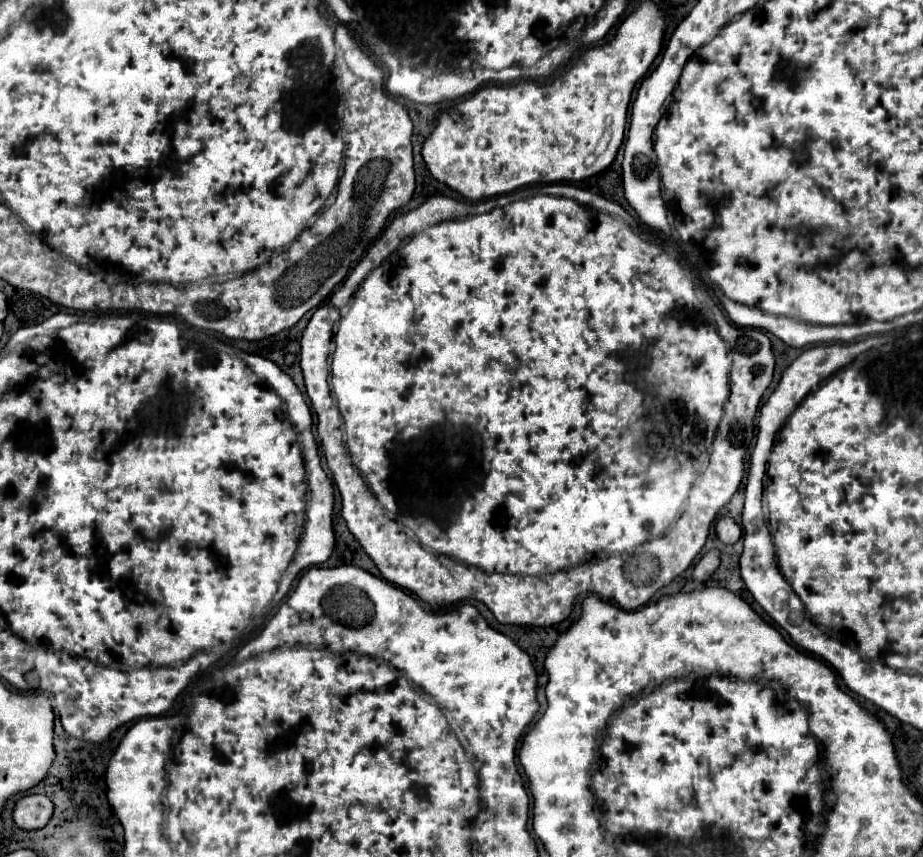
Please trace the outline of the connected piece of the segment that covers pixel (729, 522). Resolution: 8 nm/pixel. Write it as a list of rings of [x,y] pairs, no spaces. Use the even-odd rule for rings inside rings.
[[[720,516],[720,518],[716,520],[716,534],[718,534],[720,542],[724,542],[724,544],[734,544],[734,542],[740,538],[742,530],[740,530],[740,526],[734,522],[732,516]]]

